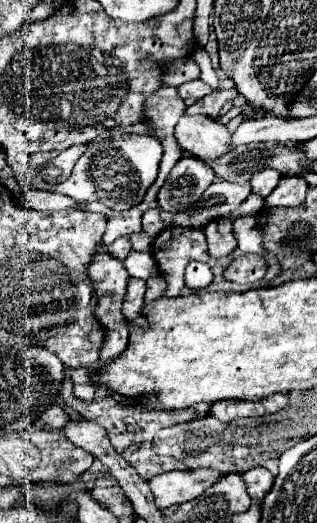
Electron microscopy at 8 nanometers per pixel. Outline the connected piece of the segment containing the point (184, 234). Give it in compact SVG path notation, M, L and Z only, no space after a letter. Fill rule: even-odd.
M168 227L168 229L164 229L164 231L154 239L152 253L154 253L154 259L156 259L156 263L158 263L160 275L162 275L162 277L166 279L166 283L168 283L168 287L166 287L166 297L180 297L180 295L186 293L184 273L188 263L192 263L192 261L210 263L212 273L214 273L214 281L212 281L212 285L208 287L208 291L224 291L224 293L226 293L226 291L246 291L244 285L240 285L240 287L230 287L232 283L226 283L226 279L224 279L222 275L216 275L216 271L222 271L222 267L216 269L217 260L209 256L207 251L206 237L202 229ZM226 285L228 285L228 287L226 287Z

